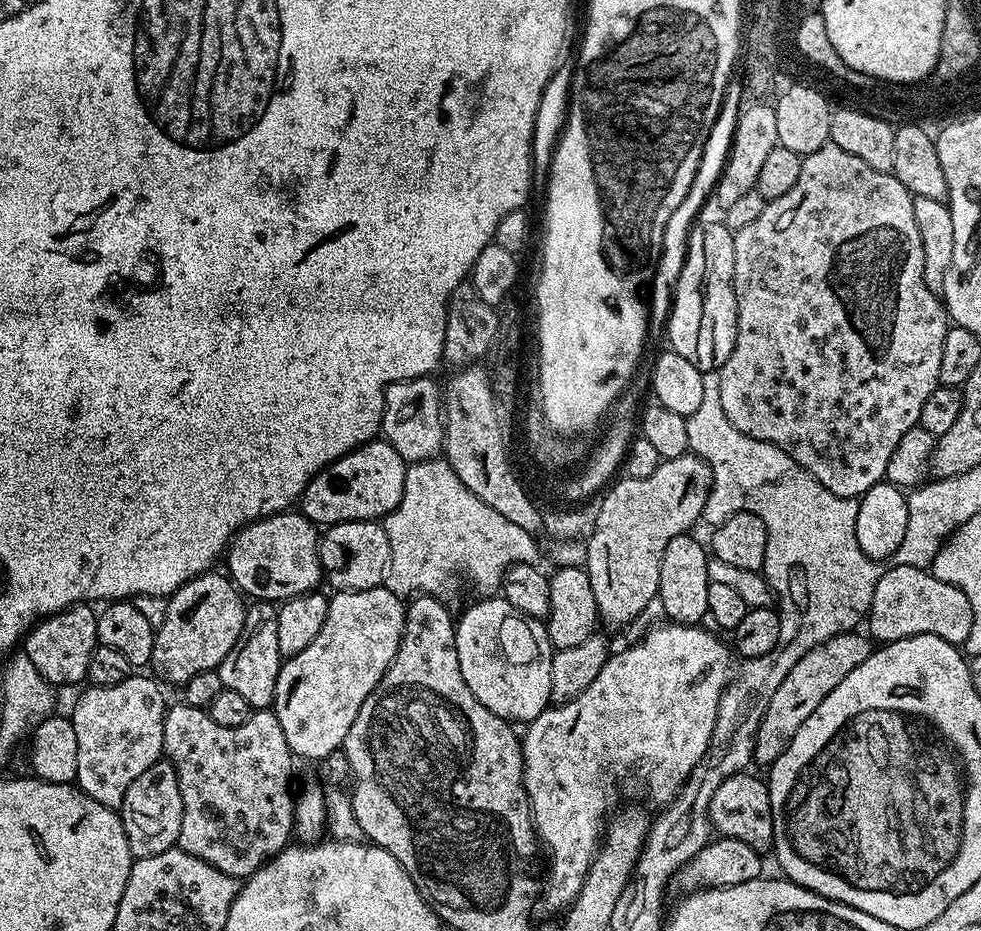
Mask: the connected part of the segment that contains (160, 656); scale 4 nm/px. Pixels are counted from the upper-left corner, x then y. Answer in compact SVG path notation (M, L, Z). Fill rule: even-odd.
M209 570L186 582L177 592L167 597L167 601L166 618L162 626L156 629L150 668L161 681L169 680L176 686L183 686L190 678L194 678L194 674L202 674L202 670L219 669L222 658L230 654L234 642L238 642L242 634L242 626L248 613L246 597L227 575L219 576L216 570Z

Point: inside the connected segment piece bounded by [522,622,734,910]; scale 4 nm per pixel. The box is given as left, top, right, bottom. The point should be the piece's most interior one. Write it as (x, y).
(647, 720)

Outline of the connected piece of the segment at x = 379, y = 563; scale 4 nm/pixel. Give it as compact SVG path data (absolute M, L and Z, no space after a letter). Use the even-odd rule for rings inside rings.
M359 520L329 525L320 537L320 564L327 575L331 574L337 591L357 592L379 587L387 572L389 552L389 536L379 521Z

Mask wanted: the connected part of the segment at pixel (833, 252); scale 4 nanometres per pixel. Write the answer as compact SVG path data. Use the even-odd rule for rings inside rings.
M829 142L818 150L814 150L814 154L803 157L802 174L798 174L798 182L794 182L791 190L786 190L786 194L782 194L782 198L767 201L762 214L758 214L755 222L750 222L750 226L742 226L742 230L734 233L734 294L738 310L738 330L734 350L730 350L730 358L726 358L726 362L718 370L722 390L722 410L726 410L726 418L730 418L730 422L734 422L734 426L738 426L738 430L742 430L742 434L778 446L778 450L790 454L790 458L794 458L794 462L798 462L822 486L826 486L826 490L830 490L836 496L859 498L864 495L866 490L870 490L875 484L881 483L885 479L886 462L890 462L890 454L894 454L894 446L898 446L898 442L902 439L902 434L906 434L906 430L919 425L922 406L926 402L926 398L930 398L930 394L934 394L934 390L941 387L942 342L946 342L950 321L943 299L937 293L931 292L922 278L922 238L918 238L918 226L914 222L912 197L912 193L908 192L906 186L902 186L902 182L898 182L898 178L891 172L874 170L874 166L866 166L866 162L862 162L862 158L854 158L854 154L846 154L846 150Z

